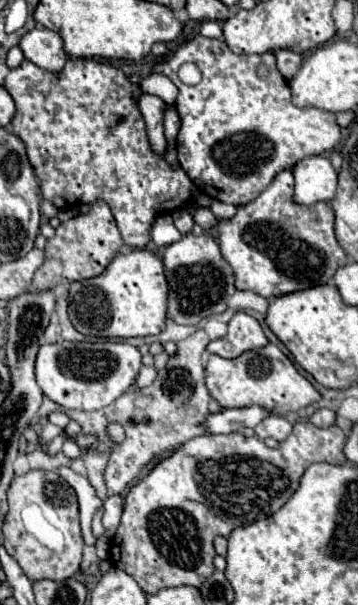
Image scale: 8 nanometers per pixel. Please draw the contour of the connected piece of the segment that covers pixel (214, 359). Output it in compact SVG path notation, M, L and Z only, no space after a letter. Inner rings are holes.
M272 343L262 349L244 351L236 359L210 355L206 367L206 387L222 407L236 409L236 407L260 405L268 411L274 411L274 415L282 417L296 413L298 409L316 403L320 399L320 393L312 387L312 383L304 375L300 375L294 363Z

